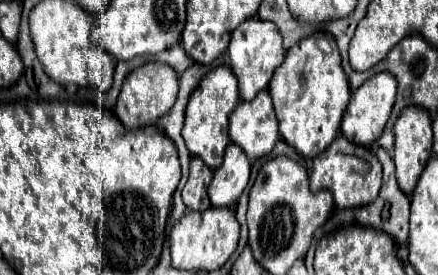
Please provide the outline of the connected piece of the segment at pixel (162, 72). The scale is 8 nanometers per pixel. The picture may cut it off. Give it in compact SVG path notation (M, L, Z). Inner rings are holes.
M145 63L125 79L115 105L115 115L129 129L153 125L161 115L165 115L173 107L177 99L177 91L179 91L179 77L173 67L165 63Z

